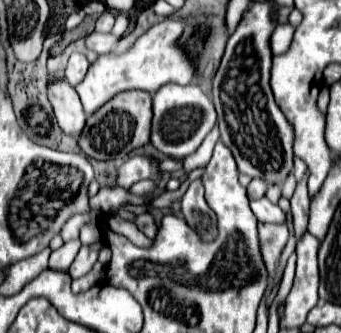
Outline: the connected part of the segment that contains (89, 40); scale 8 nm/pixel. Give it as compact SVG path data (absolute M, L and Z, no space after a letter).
M90 33L88 37L86 37L86 49L90 49L90 51L96 51L98 55L100 53L110 53L114 47L116 47L116 43L118 43L118 37L112 37L110 33Z

